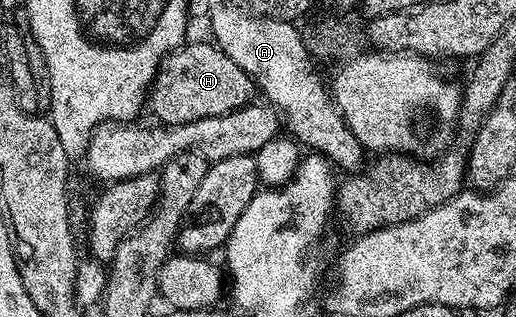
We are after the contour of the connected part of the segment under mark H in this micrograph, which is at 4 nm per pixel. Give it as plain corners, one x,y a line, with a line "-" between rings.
208,40
186,43
174,49
161,62
157,77
153,80
147,98
148,112
157,116
158,122
182,125
195,119
207,119
230,113
254,100
255,86
251,77
229,59
224,51

